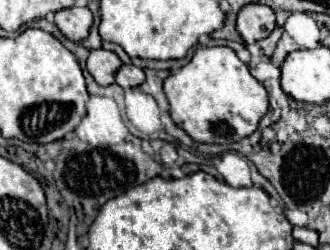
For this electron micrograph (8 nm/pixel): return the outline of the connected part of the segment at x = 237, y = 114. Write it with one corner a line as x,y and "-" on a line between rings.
226,46
198,48
186,66
164,80
164,92
170,102
172,120
196,142
238,142
258,128
260,118
268,110
266,88
250,74
236,52

